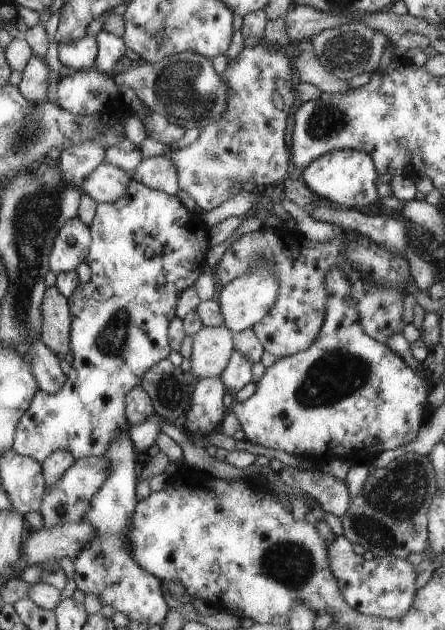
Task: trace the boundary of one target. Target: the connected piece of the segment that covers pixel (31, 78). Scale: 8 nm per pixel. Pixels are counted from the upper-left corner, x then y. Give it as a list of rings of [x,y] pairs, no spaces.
[[[32,56],[22,70],[23,77],[18,85],[21,94],[32,102],[47,102],[49,88],[49,65],[45,57]]]

